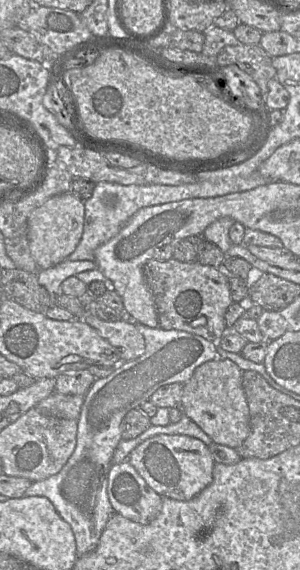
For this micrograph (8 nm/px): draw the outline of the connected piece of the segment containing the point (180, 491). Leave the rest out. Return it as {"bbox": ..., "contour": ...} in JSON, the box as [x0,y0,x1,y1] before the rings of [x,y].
{"bbox":[128,434,215,501],"contour":[[[159,434],[151,437],[132,450],[128,461],[155,492],[178,501],[192,499],[213,481],[215,461],[208,446],[188,435]]]}

